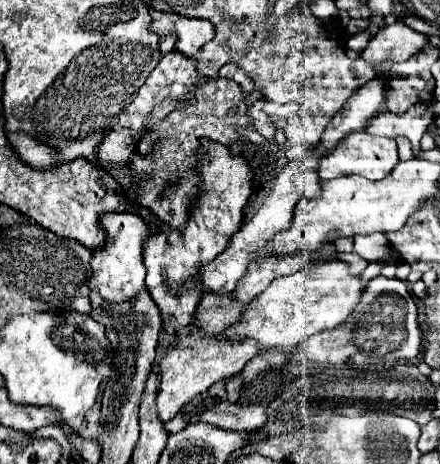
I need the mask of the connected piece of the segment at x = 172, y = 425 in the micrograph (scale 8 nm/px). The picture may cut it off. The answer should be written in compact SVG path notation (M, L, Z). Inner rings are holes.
M178 413L172 420L164 423L163 427L168 434L177 433L187 427L187 423L183 419L183 415Z

